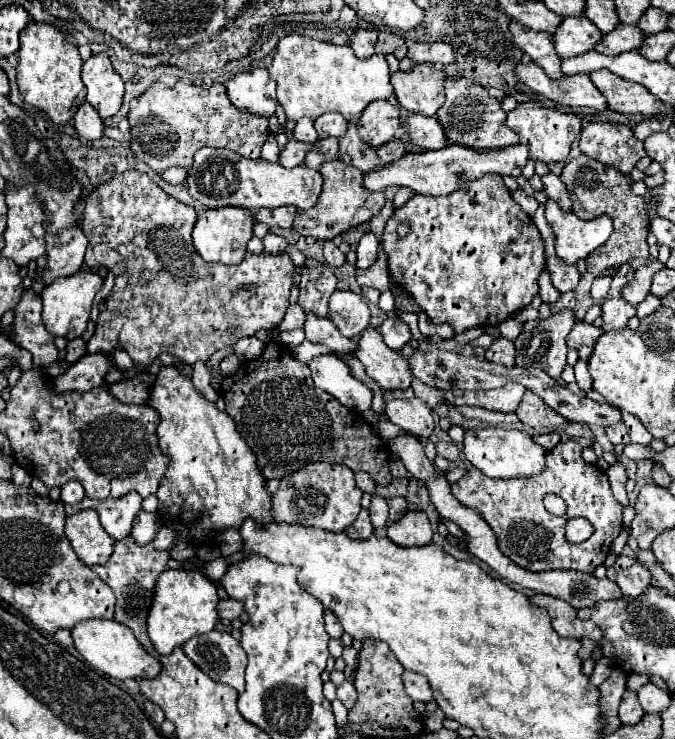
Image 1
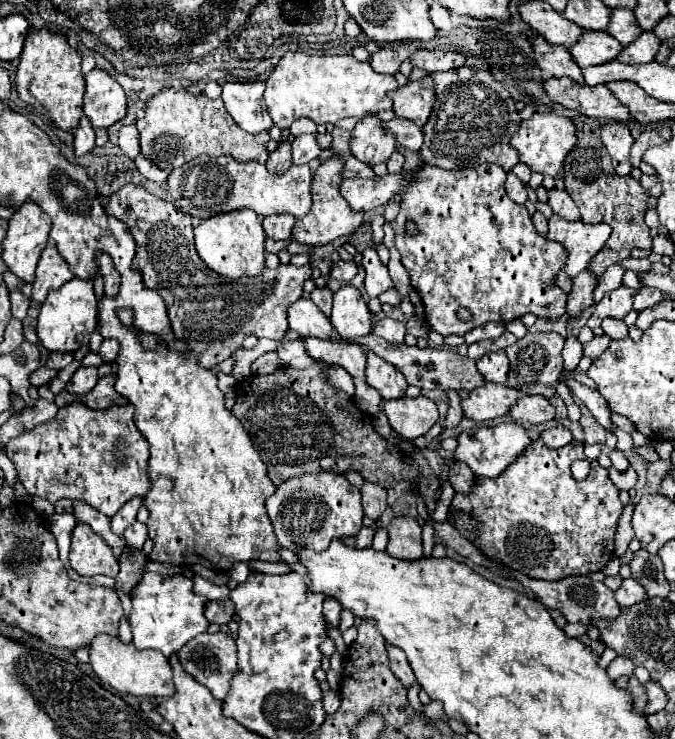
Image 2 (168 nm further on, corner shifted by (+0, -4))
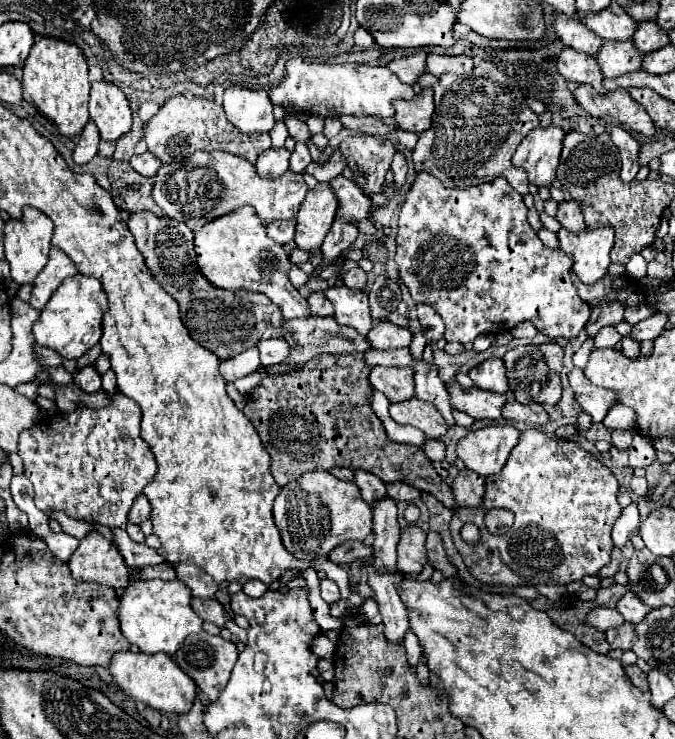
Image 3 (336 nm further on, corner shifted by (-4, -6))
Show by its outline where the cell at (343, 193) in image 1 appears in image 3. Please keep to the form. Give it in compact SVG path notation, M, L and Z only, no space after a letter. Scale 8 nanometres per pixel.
M319 182L313 190L307 192L297 214L297 232L295 232L297 248L301 250L321 248L323 238L327 236L333 224L337 204L339 200L327 182Z

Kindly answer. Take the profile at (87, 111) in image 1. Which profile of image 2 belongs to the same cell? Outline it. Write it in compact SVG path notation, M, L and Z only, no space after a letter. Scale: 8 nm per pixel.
M87 116L81 118L81 122L79 122L77 130L73 132L73 136L75 136L73 152L75 152L77 158L79 158L79 156L85 156L87 152L91 152L91 150L95 148L95 132L93 132L91 122L89 122Z

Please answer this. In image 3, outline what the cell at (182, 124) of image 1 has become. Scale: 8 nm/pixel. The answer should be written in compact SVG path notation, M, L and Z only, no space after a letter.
M183 96L169 98L159 108L159 112L145 124L145 142L149 146L149 152L155 154L163 164L183 160L197 150L223 150L255 164L257 156L271 148L271 138L265 132L263 134L237 132L237 128L229 124L223 106L219 106L215 100L205 98L187 100Z

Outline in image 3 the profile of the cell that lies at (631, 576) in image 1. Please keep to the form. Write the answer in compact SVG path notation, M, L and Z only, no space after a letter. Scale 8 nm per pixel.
M629 590L617 602L617 610L623 614L627 622L641 622L649 612L649 608L645 608L645 604L641 604L641 600L637 600L637 596L633 596L633 592Z

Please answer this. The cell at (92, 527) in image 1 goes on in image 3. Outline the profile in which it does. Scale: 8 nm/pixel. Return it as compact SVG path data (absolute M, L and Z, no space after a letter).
M97 530L79 540L79 548L69 560L69 570L77 582L97 582L111 588L127 588L129 568L111 540Z

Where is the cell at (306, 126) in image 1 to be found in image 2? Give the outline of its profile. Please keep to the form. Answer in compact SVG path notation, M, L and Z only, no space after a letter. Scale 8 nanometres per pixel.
M301 134L293 140L293 164L307 164L321 154L321 148L313 134Z

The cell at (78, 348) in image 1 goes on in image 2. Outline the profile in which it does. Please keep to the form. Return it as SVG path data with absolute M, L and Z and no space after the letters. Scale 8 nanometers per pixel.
M49 354L47 356L47 368L61 370L67 364L71 364L71 360L73 360L73 354Z

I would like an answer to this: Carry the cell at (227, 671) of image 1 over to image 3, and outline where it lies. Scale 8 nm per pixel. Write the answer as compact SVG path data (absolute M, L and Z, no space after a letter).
M203 630L199 634L191 634L189 638L185 638L185 642L175 654L175 662L197 684L197 688L213 702L217 700L217 696L221 694L231 676L231 670L237 662L237 646L229 640L223 640L221 636L211 636Z

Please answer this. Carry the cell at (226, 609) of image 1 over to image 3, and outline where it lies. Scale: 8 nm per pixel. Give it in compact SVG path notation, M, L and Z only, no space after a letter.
M193 598L193 610L207 622L213 622L217 624L219 628L225 626L225 622L229 620L229 612L223 608L223 604L217 600L217 598L207 598L207 600L201 600L201 598Z

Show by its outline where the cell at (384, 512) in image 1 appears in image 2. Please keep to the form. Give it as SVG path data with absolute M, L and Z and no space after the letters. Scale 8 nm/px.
M365 482L361 486L361 496L363 496L363 510L367 516L371 516L373 520L379 520L379 516L385 512L387 508L387 492L385 488L373 484L373 482Z

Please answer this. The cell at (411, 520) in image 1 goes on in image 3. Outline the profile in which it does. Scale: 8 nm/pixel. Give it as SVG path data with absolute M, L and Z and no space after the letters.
M411 524L409 528L401 530L401 540L397 544L397 568L403 574L417 576L425 564L427 564L425 532L419 526Z

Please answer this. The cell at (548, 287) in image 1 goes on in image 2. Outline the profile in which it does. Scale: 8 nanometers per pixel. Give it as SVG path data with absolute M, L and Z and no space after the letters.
M583 270L573 280L573 287L567 300L567 314L577 316L595 304L593 292L597 288L597 276L591 270Z

